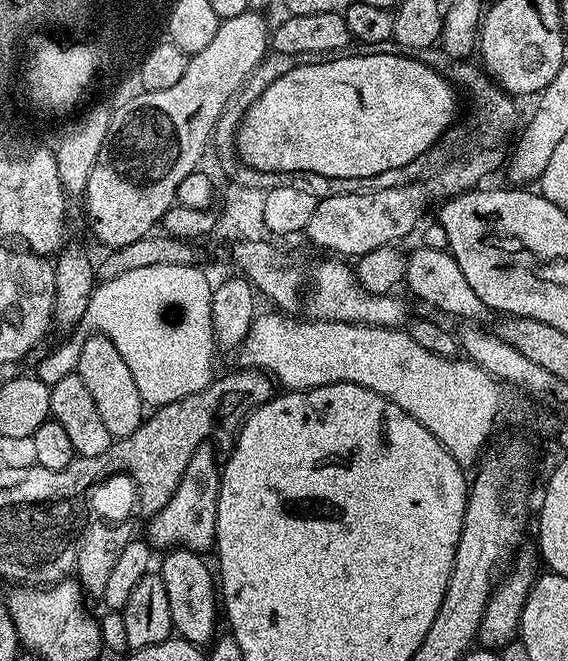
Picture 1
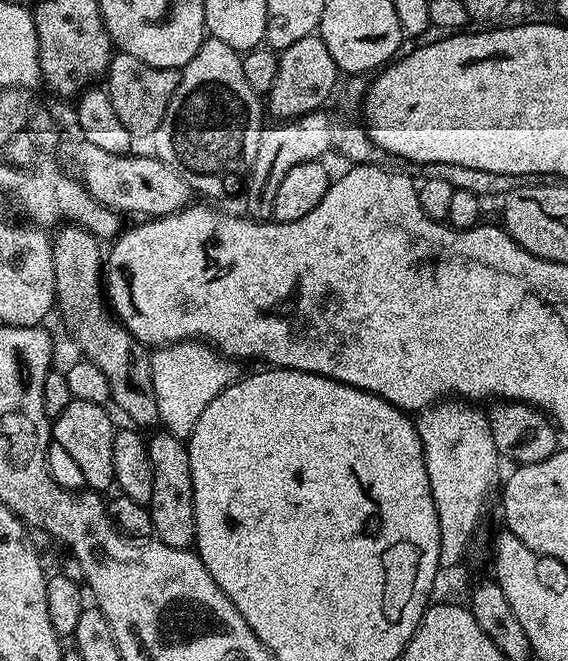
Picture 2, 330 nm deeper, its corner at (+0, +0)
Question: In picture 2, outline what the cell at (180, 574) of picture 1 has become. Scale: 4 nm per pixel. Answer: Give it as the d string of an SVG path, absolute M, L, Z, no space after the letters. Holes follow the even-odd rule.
M156 431L151 433L153 436L147 437L150 466L154 470L154 494L150 505L152 530L155 539L161 540L166 546L191 549L196 538L196 519L188 446L174 434Z

